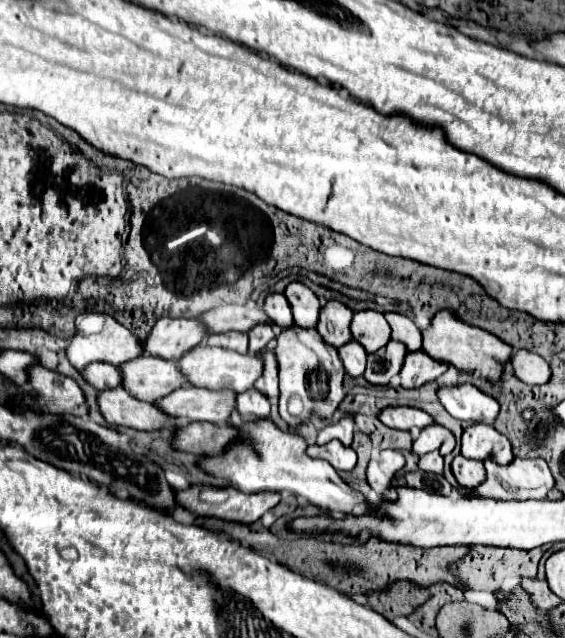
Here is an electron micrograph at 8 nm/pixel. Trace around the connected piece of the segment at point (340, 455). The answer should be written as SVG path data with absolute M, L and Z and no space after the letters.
M337 439L327 445L311 445L307 449L307 455L329 461L337 471L351 471L357 465L355 451L351 451L351 447L345 447Z

